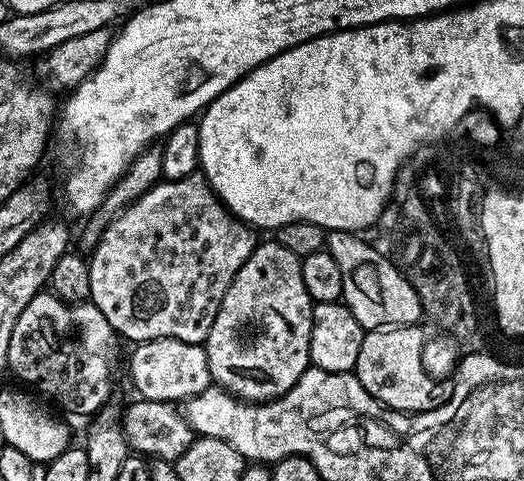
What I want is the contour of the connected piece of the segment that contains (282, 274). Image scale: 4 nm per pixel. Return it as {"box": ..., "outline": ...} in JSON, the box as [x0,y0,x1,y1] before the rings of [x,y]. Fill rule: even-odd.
{"box":[203,241,314,403],"outline":[[[275,241],[258,242],[257,247],[247,257],[247,261],[235,273],[219,313],[211,325],[211,333],[203,344],[207,353],[210,380],[224,391],[230,391],[242,401],[263,403],[285,395],[303,377],[311,364],[309,361],[309,342],[311,341],[311,321],[313,320],[314,301],[303,285],[301,259],[291,249],[283,249]]]}

